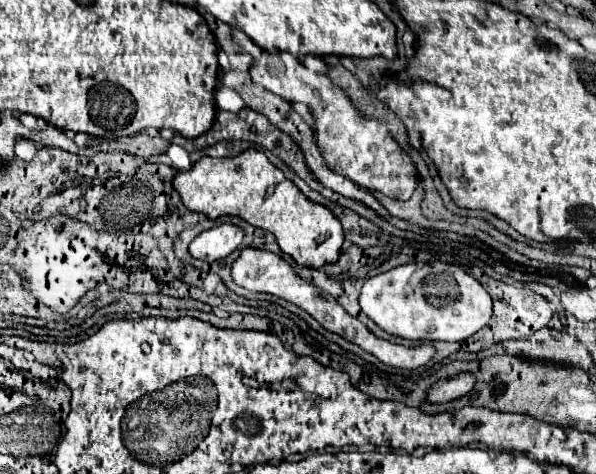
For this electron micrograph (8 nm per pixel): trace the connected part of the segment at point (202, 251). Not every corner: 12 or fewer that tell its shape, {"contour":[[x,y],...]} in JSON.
{"contour":[[218,224],[198,234],[188,252],[214,262],[234,252],[242,228]]}

